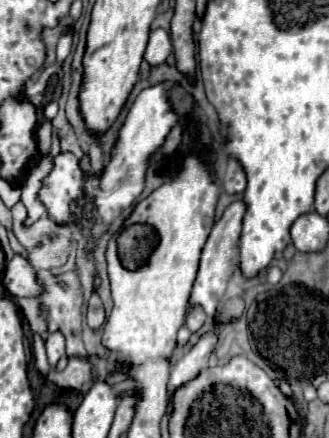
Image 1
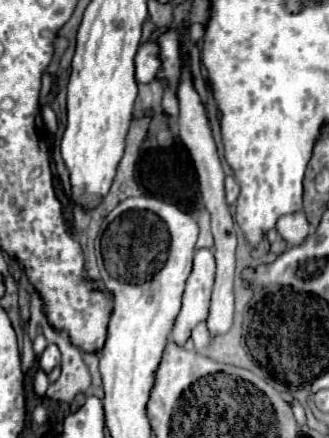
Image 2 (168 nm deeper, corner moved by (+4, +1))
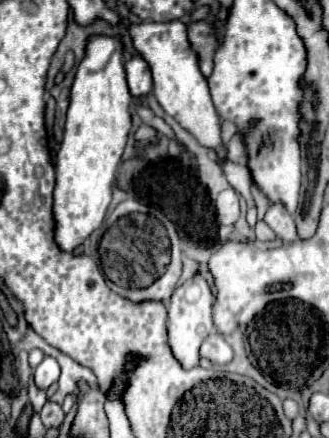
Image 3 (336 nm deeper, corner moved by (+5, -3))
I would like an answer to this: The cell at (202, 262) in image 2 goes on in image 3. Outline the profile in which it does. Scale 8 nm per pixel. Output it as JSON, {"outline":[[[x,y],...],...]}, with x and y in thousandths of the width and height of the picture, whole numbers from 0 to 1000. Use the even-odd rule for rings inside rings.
{"outline":[[[593,623],[581,637],[568,637],[550,655],[532,660],[514,692],[508,751],[514,751],[514,792],[532,820],[562,842],[593,838],[605,829],[605,788],[647,756],[647,669],[611,623]]]}

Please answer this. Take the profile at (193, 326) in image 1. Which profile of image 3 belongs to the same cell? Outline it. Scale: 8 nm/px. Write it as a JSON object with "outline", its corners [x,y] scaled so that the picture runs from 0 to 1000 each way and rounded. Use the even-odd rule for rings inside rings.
{"outline":[[[641,760],[611,788],[611,815],[635,820],[641,829],[660,829],[660,833],[690,833],[708,820],[708,797],[678,774],[678,765]]]}

